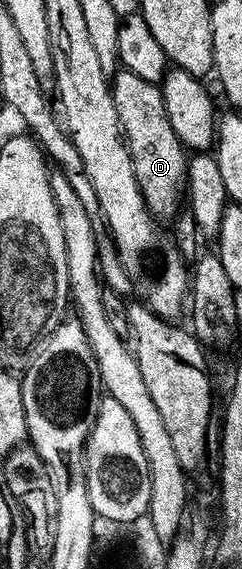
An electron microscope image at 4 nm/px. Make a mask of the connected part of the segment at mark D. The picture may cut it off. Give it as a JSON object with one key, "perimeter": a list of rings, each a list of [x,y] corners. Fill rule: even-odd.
{"perimeter":[[[118,69],[112,76],[110,96],[114,98],[118,125],[130,151],[132,169],[138,182],[138,191],[144,197],[151,216],[159,220],[173,220],[178,215],[187,194],[187,152],[176,137],[162,108],[162,88],[159,84],[144,81],[136,73]],[[159,215],[159,216],[158,216]]]}

